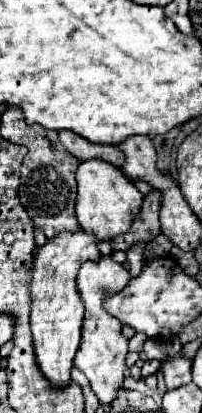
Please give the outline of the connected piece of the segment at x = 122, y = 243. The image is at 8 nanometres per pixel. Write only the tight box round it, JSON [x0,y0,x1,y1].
[111,189,161,251]

